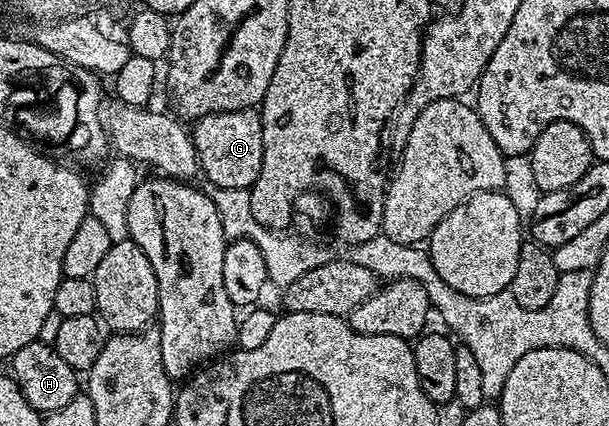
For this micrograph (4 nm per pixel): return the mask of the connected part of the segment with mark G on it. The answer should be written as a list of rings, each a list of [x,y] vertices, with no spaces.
[[[257,108],[203,116],[192,125],[191,135],[200,175],[205,175],[213,188],[250,188],[259,178],[259,166],[263,166],[263,126]]]

